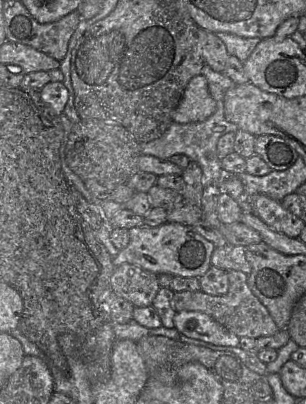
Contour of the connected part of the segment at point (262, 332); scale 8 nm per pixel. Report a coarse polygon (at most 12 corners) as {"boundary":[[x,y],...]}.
{"boundary":[[242,271],[214,296],[176,291],[177,311],[202,312],[238,337],[279,331]]}

